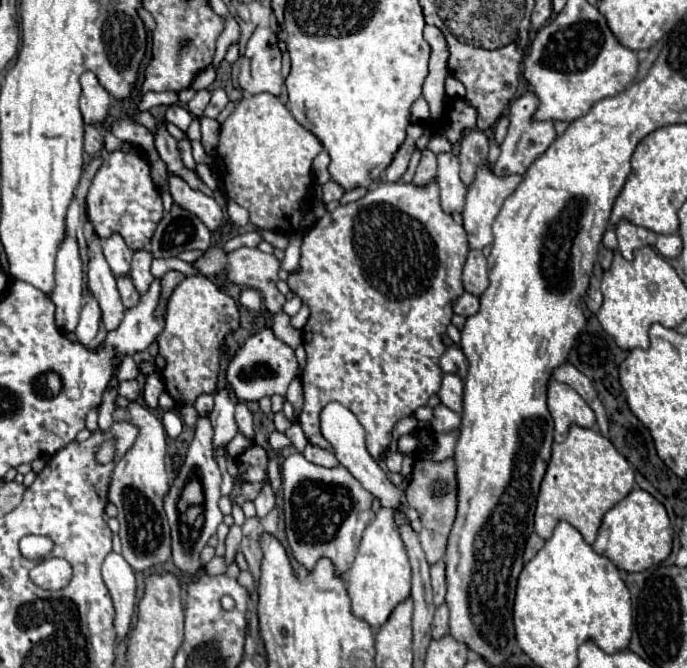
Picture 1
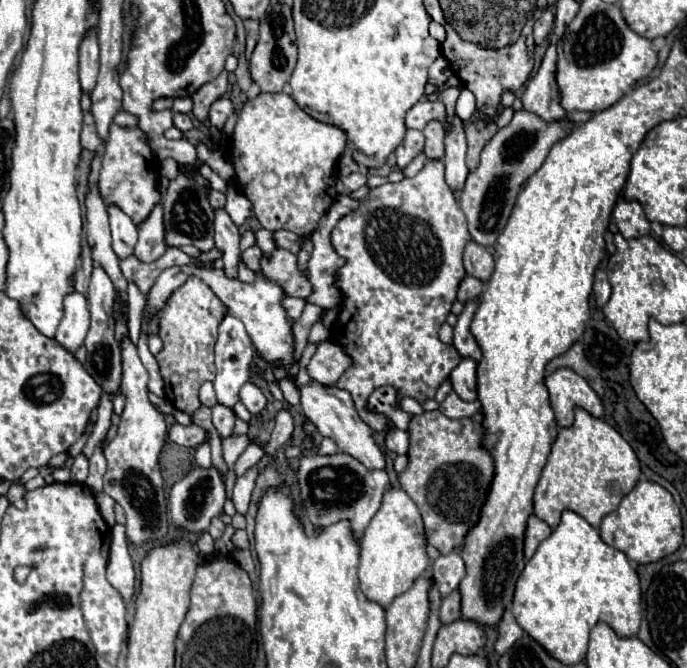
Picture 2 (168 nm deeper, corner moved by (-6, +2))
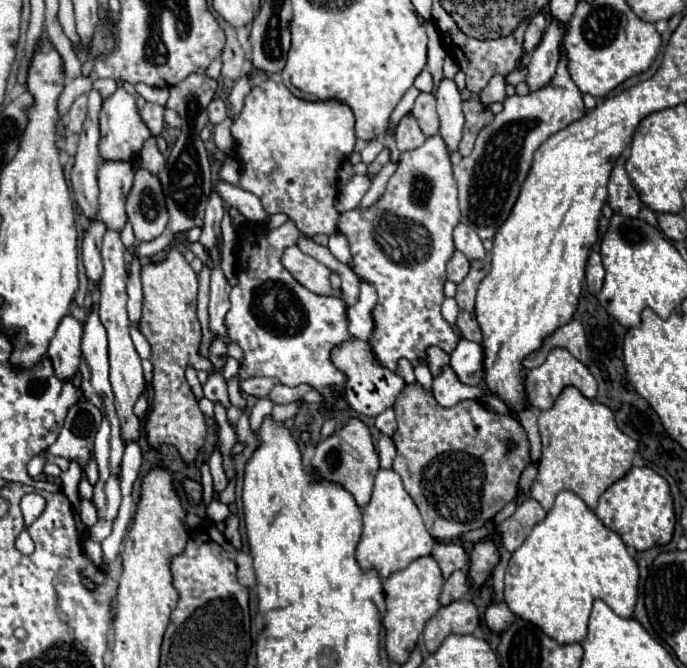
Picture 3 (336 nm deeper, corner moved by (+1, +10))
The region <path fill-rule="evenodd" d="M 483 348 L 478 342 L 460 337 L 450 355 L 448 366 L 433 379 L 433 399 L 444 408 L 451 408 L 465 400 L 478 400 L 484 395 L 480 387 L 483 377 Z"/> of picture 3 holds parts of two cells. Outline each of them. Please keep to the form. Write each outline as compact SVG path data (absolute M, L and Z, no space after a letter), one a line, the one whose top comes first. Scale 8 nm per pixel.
M460 337L457 347L451 352L449 366L461 383L480 387L484 377L483 360L480 343Z
M449 365L444 366L440 376L433 379L431 392L433 399L444 408L451 408L465 400L478 400L484 395L481 387L461 383Z

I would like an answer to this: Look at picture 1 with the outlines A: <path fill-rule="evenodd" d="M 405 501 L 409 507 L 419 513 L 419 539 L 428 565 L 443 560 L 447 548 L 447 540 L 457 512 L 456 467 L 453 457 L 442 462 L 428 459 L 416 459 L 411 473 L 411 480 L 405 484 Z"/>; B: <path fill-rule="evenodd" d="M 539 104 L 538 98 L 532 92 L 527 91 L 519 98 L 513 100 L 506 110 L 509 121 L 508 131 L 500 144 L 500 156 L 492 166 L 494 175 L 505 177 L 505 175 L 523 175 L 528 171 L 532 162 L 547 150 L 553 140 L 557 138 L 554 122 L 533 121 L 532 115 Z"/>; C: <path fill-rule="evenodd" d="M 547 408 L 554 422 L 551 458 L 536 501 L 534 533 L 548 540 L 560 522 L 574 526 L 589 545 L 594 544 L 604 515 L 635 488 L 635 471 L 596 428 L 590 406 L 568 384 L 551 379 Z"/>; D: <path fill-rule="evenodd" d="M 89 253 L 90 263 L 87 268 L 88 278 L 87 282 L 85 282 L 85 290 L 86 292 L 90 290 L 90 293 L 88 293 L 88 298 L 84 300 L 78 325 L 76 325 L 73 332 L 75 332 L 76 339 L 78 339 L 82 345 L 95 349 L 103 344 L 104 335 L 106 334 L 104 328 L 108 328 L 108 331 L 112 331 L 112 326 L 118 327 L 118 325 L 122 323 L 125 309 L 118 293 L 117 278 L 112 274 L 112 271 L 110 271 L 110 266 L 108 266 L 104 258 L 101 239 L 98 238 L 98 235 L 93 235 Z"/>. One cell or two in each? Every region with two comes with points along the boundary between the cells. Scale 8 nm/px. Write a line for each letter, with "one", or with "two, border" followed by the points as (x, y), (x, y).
A: one
B: one
C: two, border (595, 428), (581, 427), (573, 424), (562, 441), (553, 441)
D: two, border (89, 296), (92, 296), (98, 304), (100, 321), (104, 327)

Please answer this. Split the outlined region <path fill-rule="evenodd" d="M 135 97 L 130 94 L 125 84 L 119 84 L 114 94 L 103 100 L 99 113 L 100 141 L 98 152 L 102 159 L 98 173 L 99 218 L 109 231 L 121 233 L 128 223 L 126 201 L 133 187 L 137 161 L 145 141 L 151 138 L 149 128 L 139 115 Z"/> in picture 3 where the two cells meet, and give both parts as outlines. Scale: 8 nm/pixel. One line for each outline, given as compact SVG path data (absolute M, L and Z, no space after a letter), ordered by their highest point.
M119 84L114 94L103 100L99 113L100 141L98 147L102 161L137 161L145 141L151 138L151 132L137 109L135 97L130 94L125 84Z
M101 161L98 173L99 218L109 231L121 233L128 223L126 201L133 187L135 162Z

